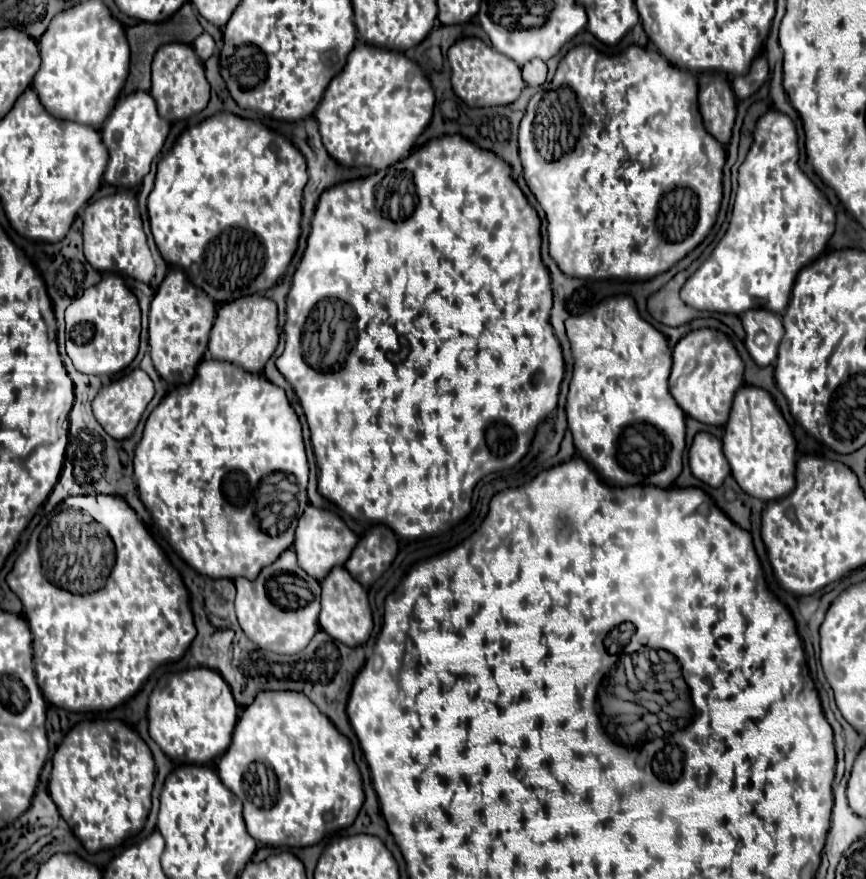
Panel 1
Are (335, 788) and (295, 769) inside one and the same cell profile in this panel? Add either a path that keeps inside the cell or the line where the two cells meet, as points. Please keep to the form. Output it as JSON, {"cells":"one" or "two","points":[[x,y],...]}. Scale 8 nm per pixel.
{"cells":"one","points":[[331,782],[310,777]]}

